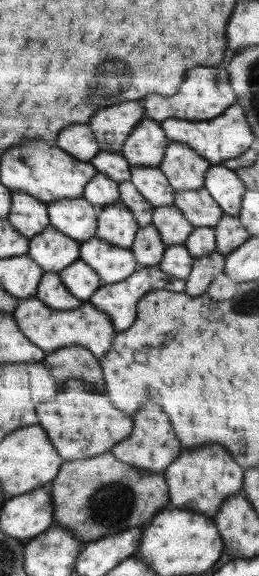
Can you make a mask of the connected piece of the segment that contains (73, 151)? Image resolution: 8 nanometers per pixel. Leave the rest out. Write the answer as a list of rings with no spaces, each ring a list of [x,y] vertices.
[[[69,124],[63,128],[63,136],[59,136],[57,146],[71,156],[82,161],[89,161],[99,152],[99,143],[89,125]]]

